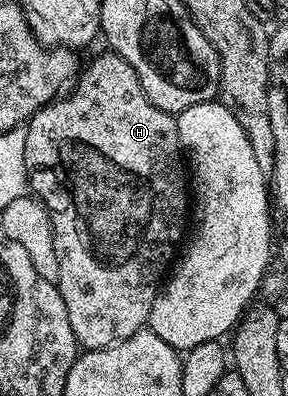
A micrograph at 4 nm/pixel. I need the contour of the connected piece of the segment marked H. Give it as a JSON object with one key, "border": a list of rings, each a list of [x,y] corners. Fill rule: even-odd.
{"border":[[[112,52],[104,53],[99,55],[86,70],[84,67],[80,71],[75,85],[68,93],[50,102],[42,110],[36,110],[25,126],[25,167],[29,177],[29,188],[36,197],[40,198],[45,205],[45,211],[49,213],[55,256],[59,256],[59,280],[55,285],[63,296],[63,304],[67,308],[67,320],[71,320],[71,332],[75,332],[78,347],[85,350],[107,348],[111,344],[127,340],[127,336],[135,336],[135,332],[139,332],[148,323],[153,301],[157,299],[159,287],[174,261],[173,249],[176,248],[181,233],[183,233],[182,238],[186,233],[187,211],[191,206],[191,198],[187,193],[187,170],[183,165],[181,137],[177,131],[176,117],[151,104],[151,100],[139,84],[139,76],[135,76],[135,68],[131,68],[127,60]]]}

